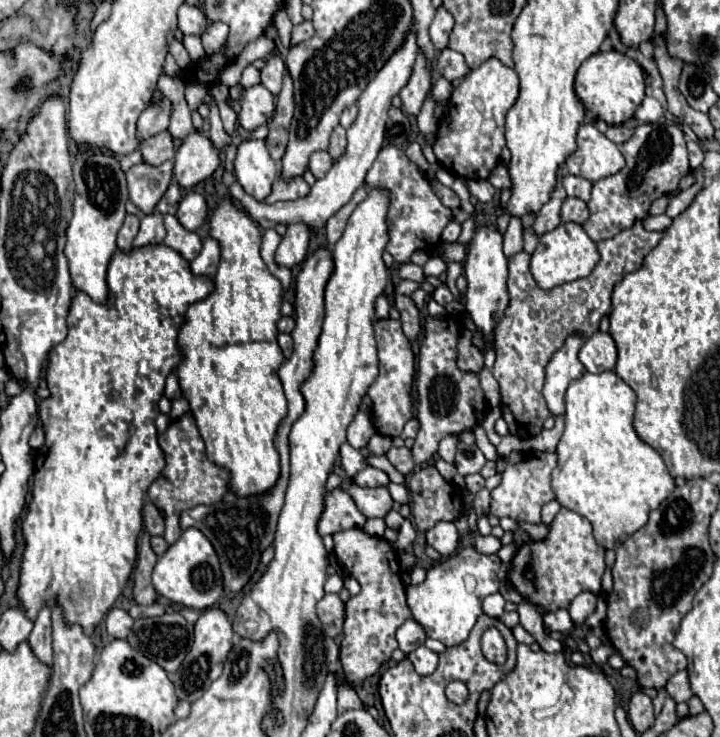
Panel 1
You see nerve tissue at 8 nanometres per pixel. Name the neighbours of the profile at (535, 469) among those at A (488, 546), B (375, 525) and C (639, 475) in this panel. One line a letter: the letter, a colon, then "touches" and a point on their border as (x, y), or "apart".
A: apart
B: apart
C: touches (550, 475)

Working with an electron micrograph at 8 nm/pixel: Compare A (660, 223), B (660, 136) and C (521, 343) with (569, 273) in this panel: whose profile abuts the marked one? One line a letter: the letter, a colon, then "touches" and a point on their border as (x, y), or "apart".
A: apart
B: touches (587, 234)
C: touches (568, 281)

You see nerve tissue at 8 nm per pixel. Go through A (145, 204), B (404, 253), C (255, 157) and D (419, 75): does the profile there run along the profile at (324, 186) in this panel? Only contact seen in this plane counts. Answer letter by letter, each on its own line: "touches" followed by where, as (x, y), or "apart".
A: apart
B: touches (371, 165)
C: touches (248, 193)
D: touches (411, 72)

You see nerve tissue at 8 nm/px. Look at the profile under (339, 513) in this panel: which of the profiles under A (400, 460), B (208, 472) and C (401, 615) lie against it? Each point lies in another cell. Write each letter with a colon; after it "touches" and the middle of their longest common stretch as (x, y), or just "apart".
A: apart
B: apart
C: touches (347, 529)

